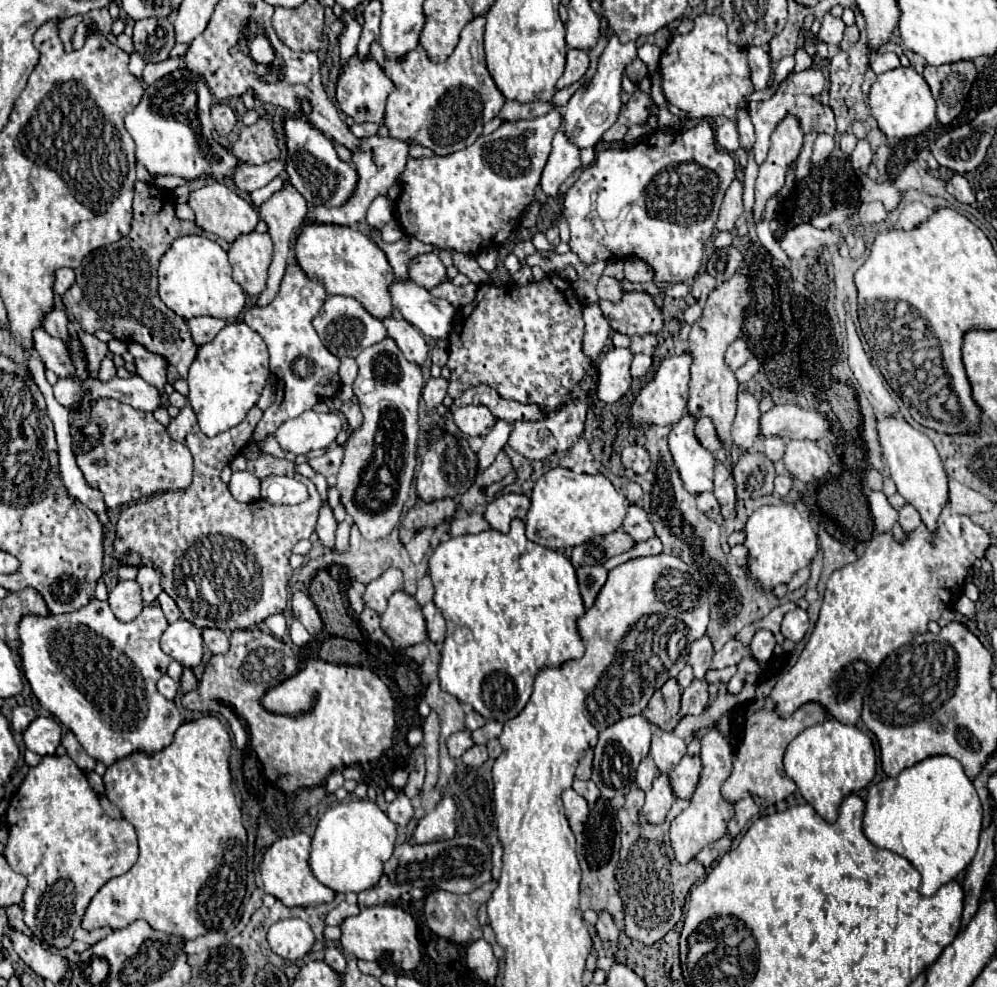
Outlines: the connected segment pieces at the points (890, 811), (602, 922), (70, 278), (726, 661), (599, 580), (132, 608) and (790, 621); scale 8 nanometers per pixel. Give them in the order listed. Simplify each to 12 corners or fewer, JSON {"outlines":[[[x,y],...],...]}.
{"outlines":[[[935,755],[869,787],[863,833],[931,897],[973,861],[981,801]],[[607,911],[599,913],[597,935],[617,943],[619,929]],[[73,269],[55,273],[55,293],[63,295],[75,281]],[[727,641],[713,655],[711,669],[737,665],[747,653],[739,641]],[[603,565],[579,567],[585,609],[591,609],[607,581]],[[119,581],[109,607],[119,621],[133,621],[145,603],[137,581]],[[789,611],[781,623],[785,639],[801,641],[809,629],[807,611]]]}

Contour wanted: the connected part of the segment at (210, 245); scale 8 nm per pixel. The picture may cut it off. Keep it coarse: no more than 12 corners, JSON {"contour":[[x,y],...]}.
{"contour":[[203,235],[173,241],[159,297],[183,319],[245,307],[227,253]]}

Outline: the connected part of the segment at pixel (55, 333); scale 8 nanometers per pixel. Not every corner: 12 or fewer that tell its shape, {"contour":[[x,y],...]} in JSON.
{"contour":[[53,309],[43,329],[61,341],[69,341],[69,319],[63,309]]}

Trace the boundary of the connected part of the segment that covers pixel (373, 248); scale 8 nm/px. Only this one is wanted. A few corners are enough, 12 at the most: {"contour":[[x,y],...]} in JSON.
{"contour":[[309,223],[293,249],[329,295],[393,315],[393,269],[361,231]]}

